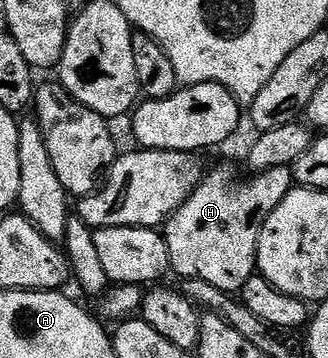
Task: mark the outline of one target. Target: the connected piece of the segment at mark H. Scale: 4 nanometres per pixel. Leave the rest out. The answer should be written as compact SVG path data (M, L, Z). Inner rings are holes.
M217 167L214 171L212 168L195 189L195 193L191 193L185 204L164 224L163 234L174 276L181 275L182 280L207 281L207 285L215 285L215 289L240 293L243 285L247 285L247 281L258 274L259 233L267 217L275 213L275 205L279 205L279 201L283 201L283 197L287 197L287 193L293 190L295 180L292 167L267 169L249 178L253 179L240 179L229 167Z

